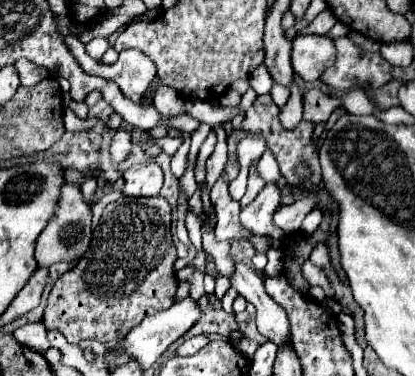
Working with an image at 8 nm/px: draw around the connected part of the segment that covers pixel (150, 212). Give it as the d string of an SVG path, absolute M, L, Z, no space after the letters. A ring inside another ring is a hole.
M121 197L105 207L91 237L89 251L71 271L61 275L51 289L43 313L45 329L61 331L69 343L79 343L83 339L103 343L111 339L121 341L147 315L155 315L157 311L171 307L167 303L171 303L177 289L171 269L177 259L171 229L169 235L167 231L163 235L161 229L161 235L153 235L153 239L149 239L151 257L141 261L141 221L165 221L171 225L169 203L163 197ZM127 261L135 263L135 273L131 273L131 279L127 273ZM129 295L133 301L127 305Z

